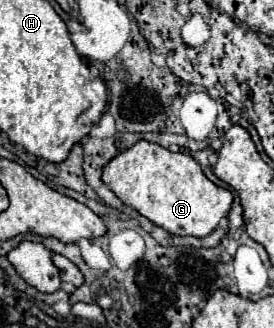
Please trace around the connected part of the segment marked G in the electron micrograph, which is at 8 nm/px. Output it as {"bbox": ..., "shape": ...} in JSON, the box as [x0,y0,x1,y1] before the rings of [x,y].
{"bbox":[103,140,233,238],"shape":[[[139,140],[129,150],[115,156],[115,160],[103,168],[103,182],[123,204],[175,236],[203,238],[211,234],[233,204],[233,194],[213,184],[189,154],[171,152],[147,140]]]}

